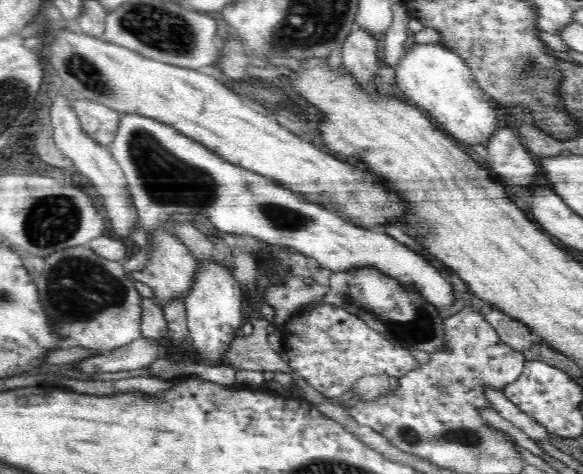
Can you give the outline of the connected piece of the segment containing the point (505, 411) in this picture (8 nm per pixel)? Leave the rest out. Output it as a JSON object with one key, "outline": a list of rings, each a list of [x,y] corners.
{"outline":[[[489,388],[486,391],[489,402],[495,404],[495,408],[501,412],[501,416],[505,416],[517,429],[521,429],[525,435],[528,435],[534,441],[545,441],[548,437],[547,429],[539,422],[522,413],[516,406],[513,406],[504,395],[503,391],[493,388]]]}

